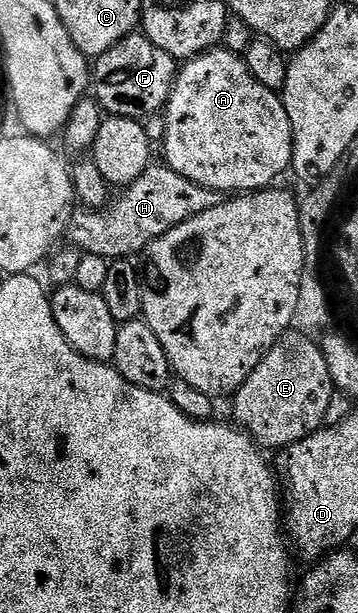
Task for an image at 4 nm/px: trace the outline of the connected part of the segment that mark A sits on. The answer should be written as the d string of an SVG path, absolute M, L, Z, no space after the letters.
M217 46L211 52L201 52L198 56L193 56L177 71L176 82L172 86L172 93L168 99L166 107L163 109L164 116L164 156L166 164L184 175L188 179L192 179L195 183L200 183L204 187L212 188L214 191L220 191L225 194L251 194L259 192L263 189L273 187L277 183L276 180L285 171L286 173L292 166L292 127L290 126L290 118L286 114L286 106L283 99L273 89L262 86L262 82L258 82L258 78L254 78L254 74L248 68L248 61L243 55L235 52L229 52L223 46Z

